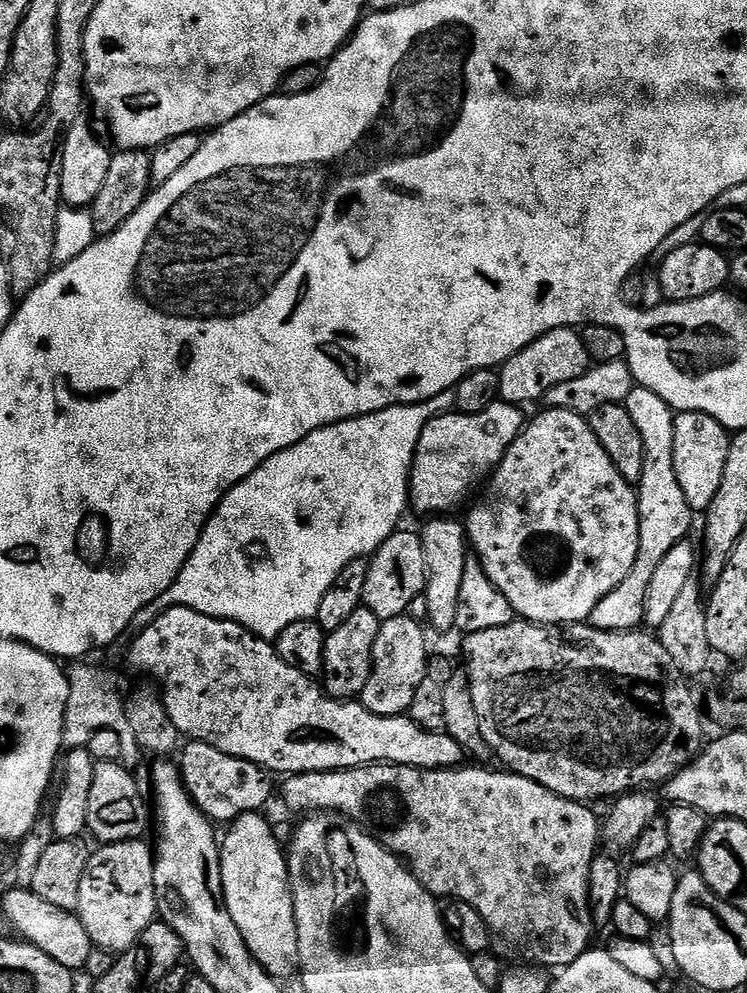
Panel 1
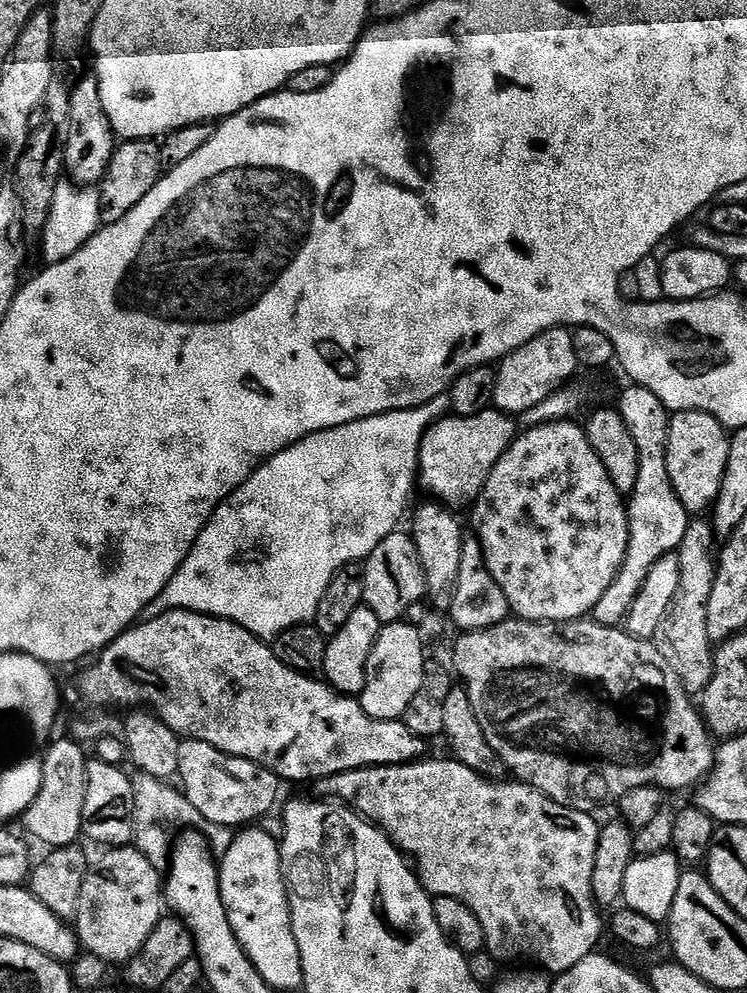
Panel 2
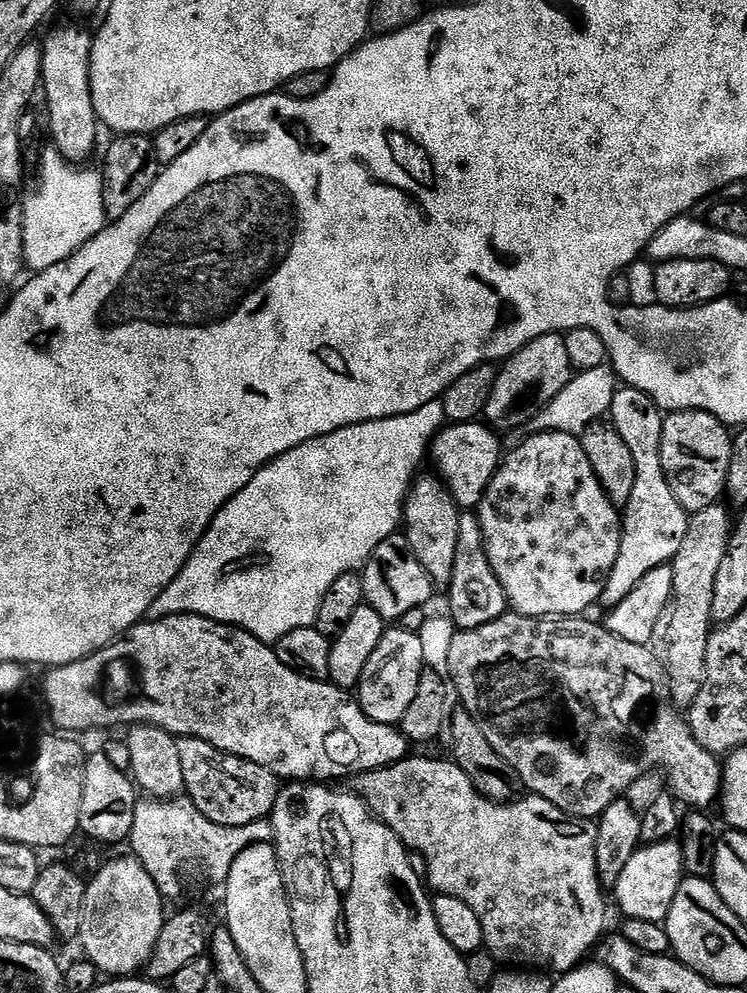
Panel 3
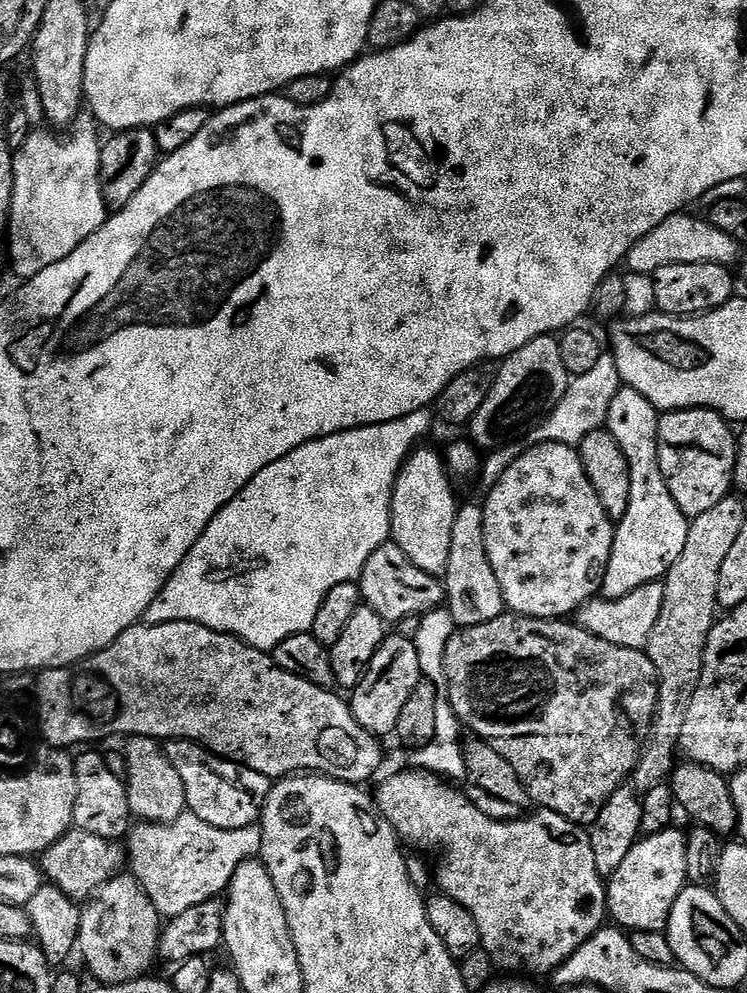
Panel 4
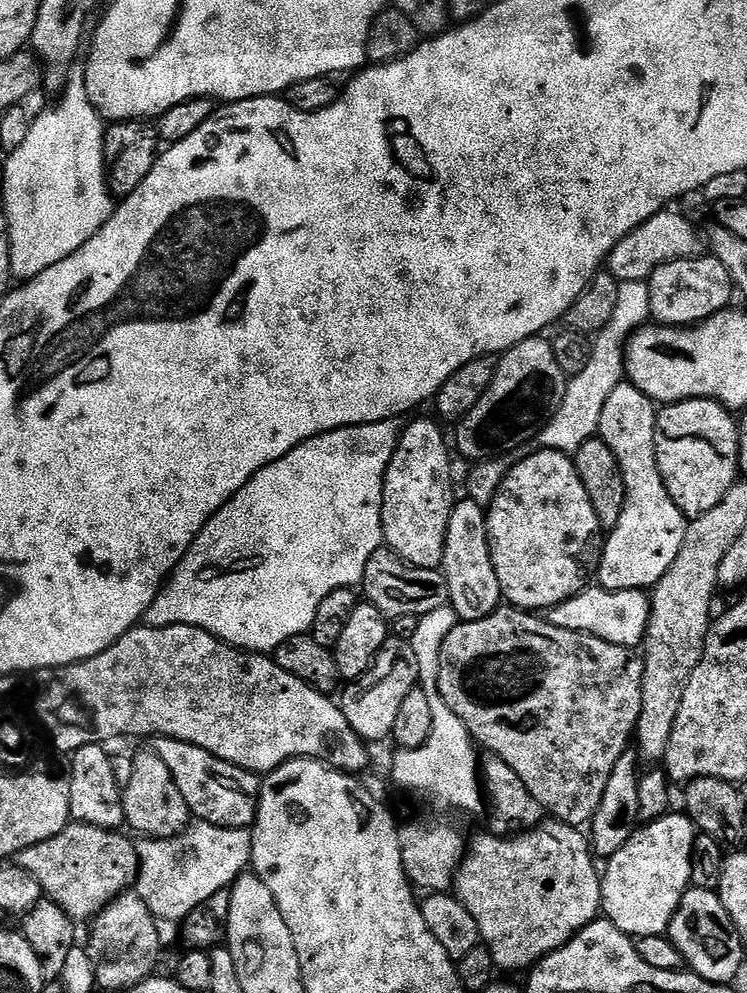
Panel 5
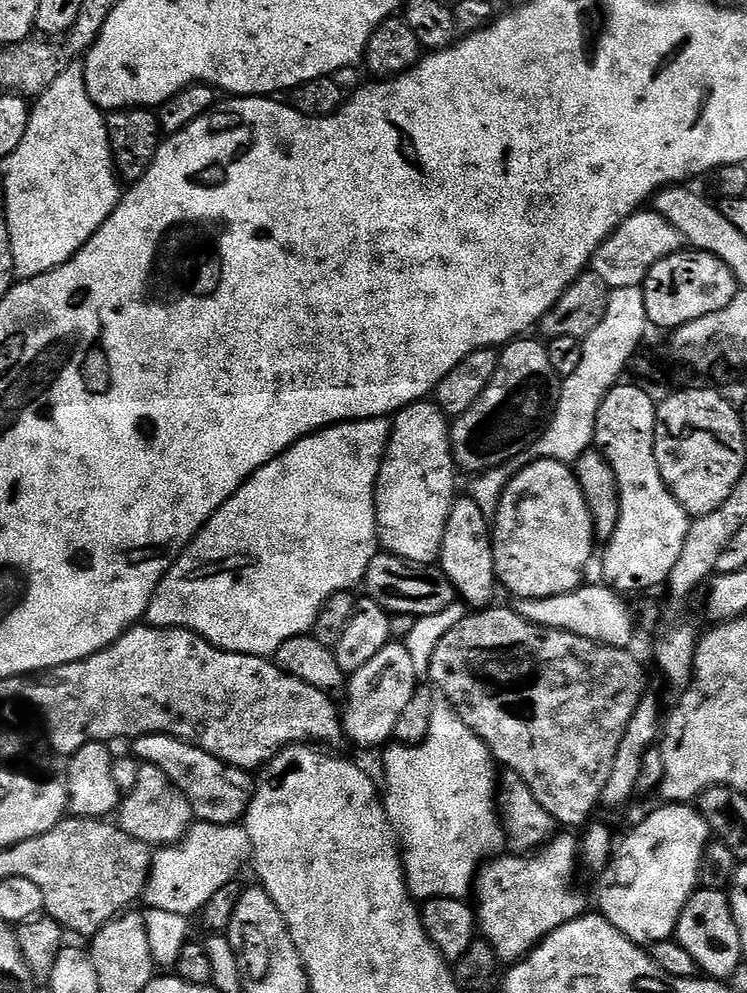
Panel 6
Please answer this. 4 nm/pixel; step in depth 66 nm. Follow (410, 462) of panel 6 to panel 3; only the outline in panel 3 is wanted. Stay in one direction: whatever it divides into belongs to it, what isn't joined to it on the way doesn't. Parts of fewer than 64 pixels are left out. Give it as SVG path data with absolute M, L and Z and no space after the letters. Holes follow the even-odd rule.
M435 475L422 476L412 484L404 497L402 535L408 541L414 558L418 558L426 574L430 574L433 585L447 586L452 583L454 574L454 553L458 550L461 509L457 508L452 493Z

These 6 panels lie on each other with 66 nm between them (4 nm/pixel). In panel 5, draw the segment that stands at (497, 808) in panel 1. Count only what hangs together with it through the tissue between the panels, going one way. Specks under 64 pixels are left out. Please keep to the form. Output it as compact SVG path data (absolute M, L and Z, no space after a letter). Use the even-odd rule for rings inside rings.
M545 819L543 824L519 836L495 834L476 836L467 841L464 861L456 872L454 895L474 914L483 947L490 950L497 969L520 972L531 969L542 958L570 942L587 924L593 924L602 912L600 877L590 840L575 824Z

